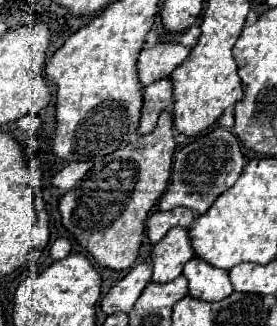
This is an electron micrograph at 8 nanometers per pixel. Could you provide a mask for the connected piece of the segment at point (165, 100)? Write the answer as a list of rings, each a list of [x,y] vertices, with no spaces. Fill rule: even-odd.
[[[169,78],[157,80],[149,84],[143,90],[145,104],[141,108],[141,124],[139,124],[139,134],[149,134],[153,126],[157,124],[157,118],[163,110],[173,106],[173,84]]]

